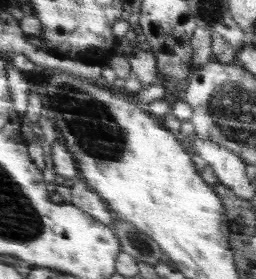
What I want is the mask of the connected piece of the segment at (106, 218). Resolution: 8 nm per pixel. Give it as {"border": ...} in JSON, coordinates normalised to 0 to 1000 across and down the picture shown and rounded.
{"border":[[[293,642],[277,667],[277,703],[289,742],[313,746],[344,771],[371,774],[379,789],[391,789],[391,799],[410,799],[422,810],[441,806],[449,785],[438,785],[438,763],[414,742],[418,728],[406,728],[406,717],[383,692],[367,692],[367,681],[344,677],[324,642]]]}

